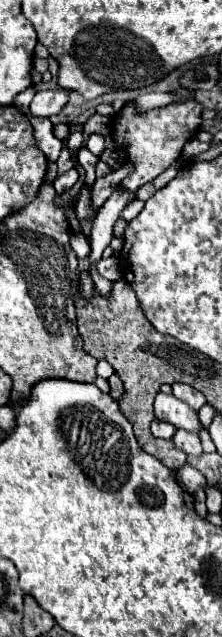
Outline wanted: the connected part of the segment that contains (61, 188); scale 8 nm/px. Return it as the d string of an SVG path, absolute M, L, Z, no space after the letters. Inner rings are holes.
M70 169L68 173L56 177L56 181L54 181L54 189L56 189L58 193L64 193L64 191L72 189L76 181L78 181L78 171L76 171L76 169Z

